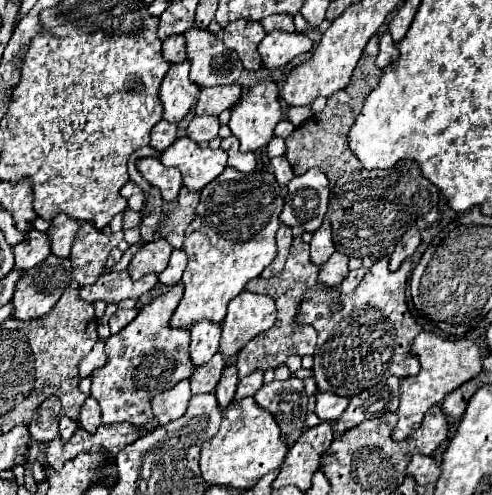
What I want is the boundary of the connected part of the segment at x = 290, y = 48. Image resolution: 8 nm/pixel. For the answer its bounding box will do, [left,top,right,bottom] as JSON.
[259,31,313,69]

